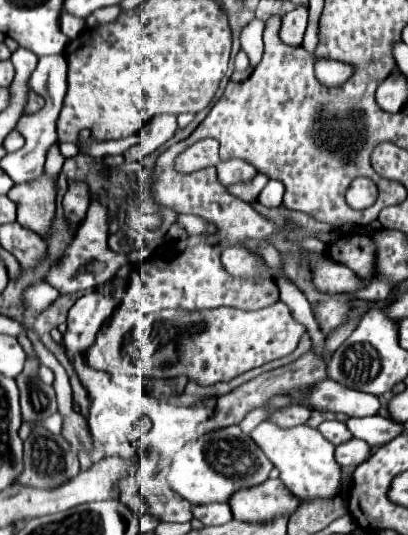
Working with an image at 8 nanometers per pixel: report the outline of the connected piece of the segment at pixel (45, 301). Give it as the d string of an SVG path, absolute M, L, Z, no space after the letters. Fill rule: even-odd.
M39 281L23 291L23 303L27 305L27 309L31 309L35 313L43 313L45 309L49 309L57 301L59 295L61 293L55 287L51 287L45 281Z

